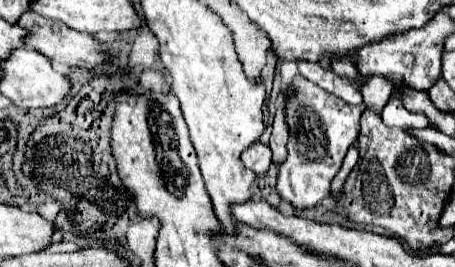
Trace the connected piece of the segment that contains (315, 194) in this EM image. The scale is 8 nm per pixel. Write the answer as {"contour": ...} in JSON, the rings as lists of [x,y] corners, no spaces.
{"contour":[[[295,75],[285,89],[293,89],[295,93],[289,93],[289,101],[285,101],[289,157],[279,167],[277,191],[281,199],[293,207],[315,207],[325,195],[329,195],[331,179],[337,175],[347,149],[357,141],[359,117],[365,107],[345,103],[303,75]]]}

